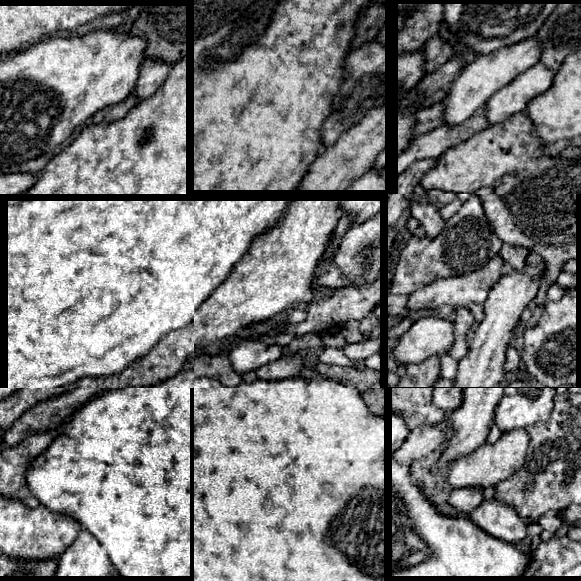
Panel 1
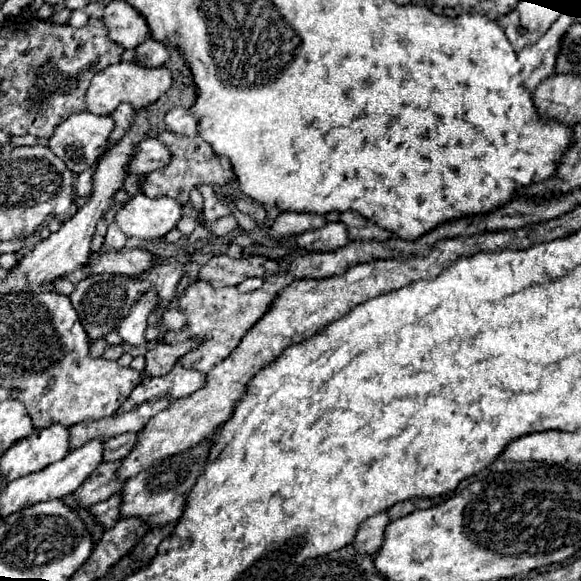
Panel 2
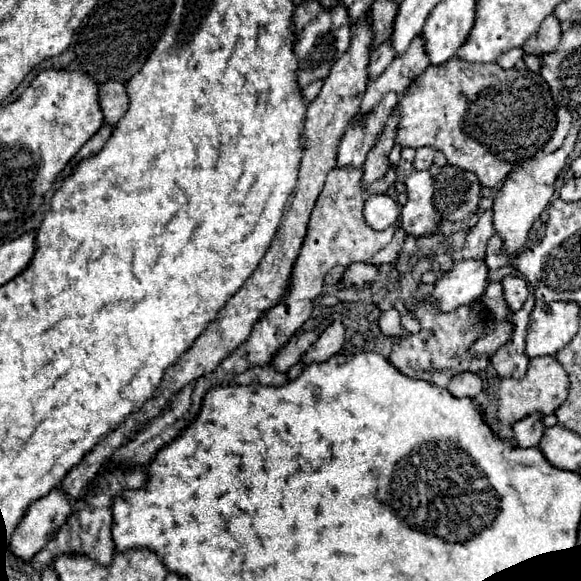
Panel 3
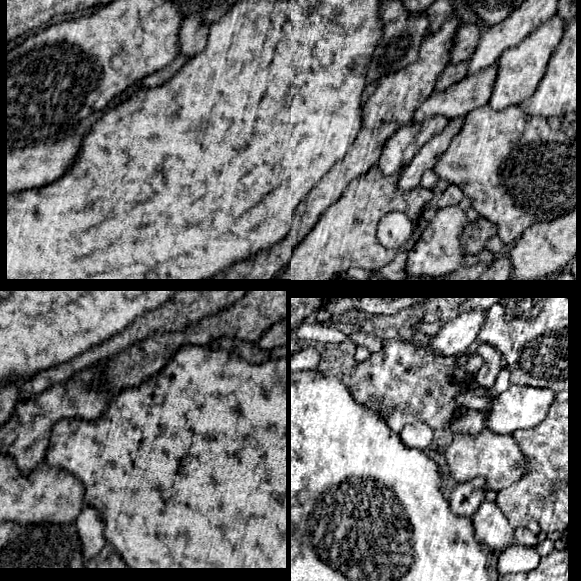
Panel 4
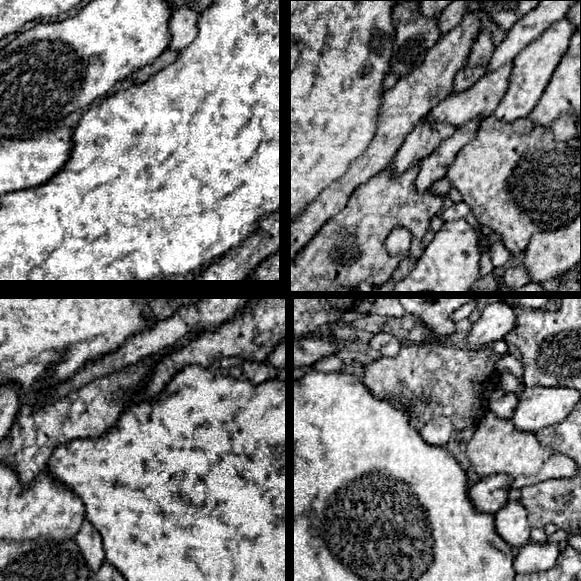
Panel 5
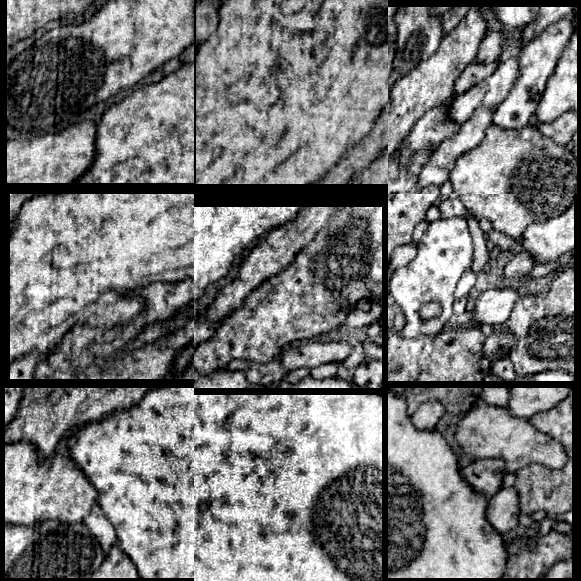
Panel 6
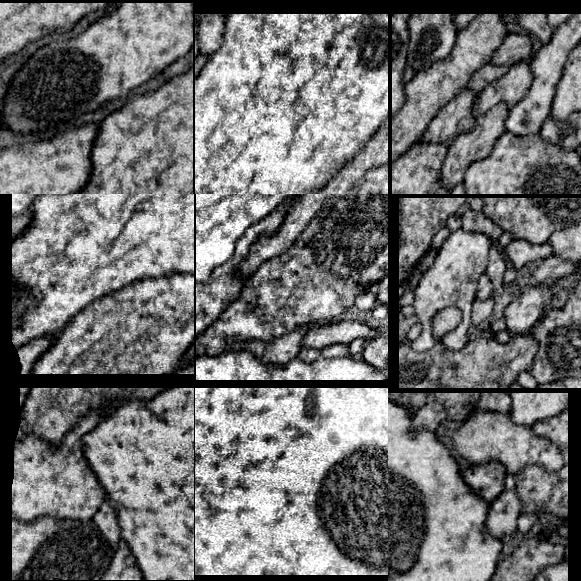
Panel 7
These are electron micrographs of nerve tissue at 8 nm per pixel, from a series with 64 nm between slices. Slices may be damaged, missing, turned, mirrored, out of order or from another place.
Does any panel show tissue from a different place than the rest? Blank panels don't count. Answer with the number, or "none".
none

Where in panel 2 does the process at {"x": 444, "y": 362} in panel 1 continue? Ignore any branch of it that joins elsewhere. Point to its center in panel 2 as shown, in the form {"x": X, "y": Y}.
{"x": 133, "y": 184}

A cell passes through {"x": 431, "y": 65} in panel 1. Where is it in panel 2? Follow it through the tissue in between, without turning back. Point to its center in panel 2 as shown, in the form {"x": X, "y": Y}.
{"x": 105, "y": 512}

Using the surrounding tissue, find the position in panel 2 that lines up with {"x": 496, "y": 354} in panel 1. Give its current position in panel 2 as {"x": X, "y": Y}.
{"x": 94, "y": 190}

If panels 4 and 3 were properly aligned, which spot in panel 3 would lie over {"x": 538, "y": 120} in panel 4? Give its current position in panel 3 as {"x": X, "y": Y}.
{"x": 485, "y": 63}

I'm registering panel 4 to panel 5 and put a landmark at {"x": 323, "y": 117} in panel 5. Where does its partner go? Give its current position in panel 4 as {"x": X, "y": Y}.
{"x": 318, "y": 105}

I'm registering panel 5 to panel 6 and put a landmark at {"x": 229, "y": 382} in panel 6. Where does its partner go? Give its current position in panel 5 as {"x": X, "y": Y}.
{"x": 229, "y": 377}

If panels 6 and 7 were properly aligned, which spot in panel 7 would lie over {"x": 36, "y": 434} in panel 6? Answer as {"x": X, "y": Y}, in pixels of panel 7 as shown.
{"x": 44, "y": 437}

